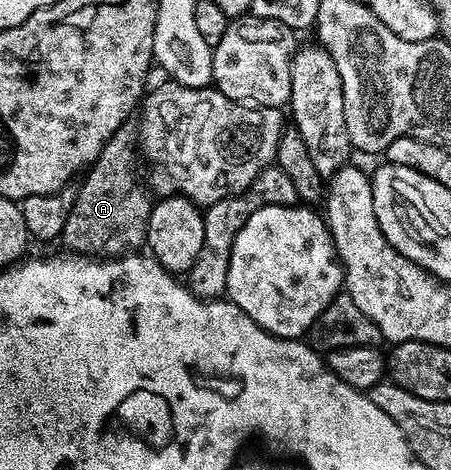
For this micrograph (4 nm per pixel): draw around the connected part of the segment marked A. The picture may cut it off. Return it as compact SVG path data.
M134 124L124 125L107 140L101 155L86 170L82 181L83 186L78 186L75 201L71 204L69 219L65 219L62 244L67 244L64 246L68 250L96 259L115 259L142 250L147 244L147 220L151 214L153 197L141 176L141 157L137 152L137 129Z

